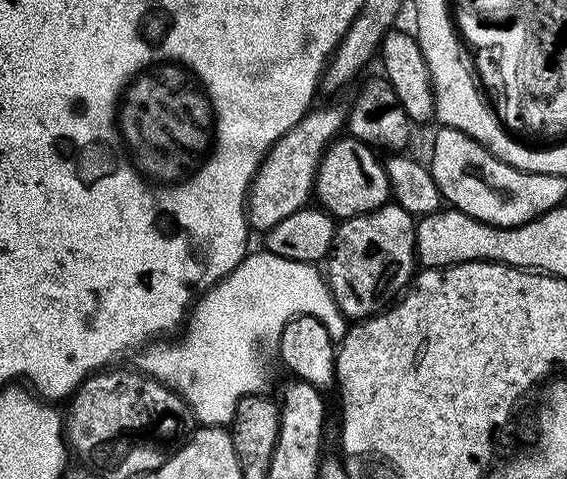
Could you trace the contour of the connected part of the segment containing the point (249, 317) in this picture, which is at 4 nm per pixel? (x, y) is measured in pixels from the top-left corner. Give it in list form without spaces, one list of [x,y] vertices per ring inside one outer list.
[[[266,250],[254,252],[244,256],[225,279],[210,285],[196,299],[185,321],[187,333],[177,348],[178,353],[162,354],[152,346],[138,353],[138,371],[160,380],[166,388],[175,389],[191,409],[192,417],[203,426],[230,425],[239,400],[266,389],[263,343],[274,341],[294,316],[317,318],[336,342],[343,339],[349,327],[347,317],[335,305],[324,273],[316,265],[293,262]]]

